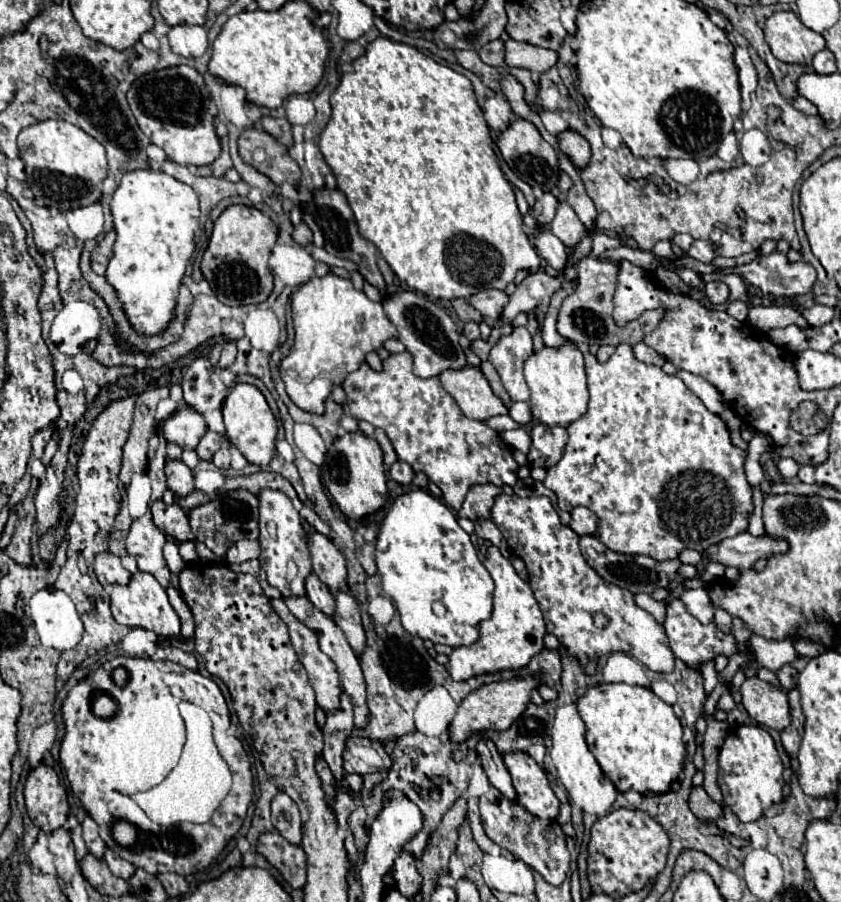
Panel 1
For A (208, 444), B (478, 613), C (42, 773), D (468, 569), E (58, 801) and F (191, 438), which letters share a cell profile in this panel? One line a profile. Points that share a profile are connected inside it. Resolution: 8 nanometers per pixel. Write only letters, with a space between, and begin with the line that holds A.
A
B D
C E
F

